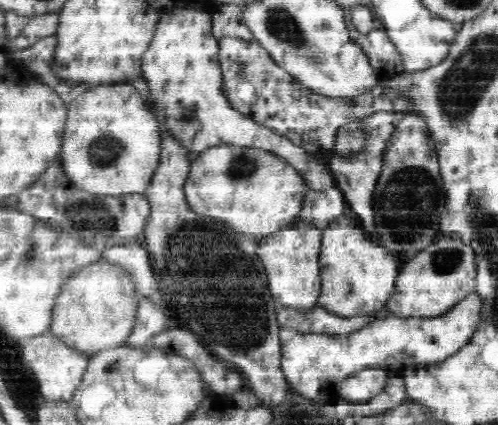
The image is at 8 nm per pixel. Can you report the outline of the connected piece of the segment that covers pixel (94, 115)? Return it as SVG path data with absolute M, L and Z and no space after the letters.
M137 84L98 86L68 104L60 161L74 187L120 197L142 194L161 159L159 122Z

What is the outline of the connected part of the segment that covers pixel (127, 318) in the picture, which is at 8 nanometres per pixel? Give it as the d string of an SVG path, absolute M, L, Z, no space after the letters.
M104 258L99 259L92 262L92 266L82 266L76 276L63 283L62 291L55 299L51 333L92 358L107 348L127 344L128 336L136 326L139 300L127 271Z

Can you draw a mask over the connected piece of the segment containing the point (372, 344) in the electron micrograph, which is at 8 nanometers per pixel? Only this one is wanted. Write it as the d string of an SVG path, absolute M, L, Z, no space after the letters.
M476 292L458 302L444 315L421 318L400 318L393 315L377 319L356 332L344 335L327 335L316 333L291 333L285 334L282 345L281 369L288 381L290 389L309 398L310 400L326 400L334 396L335 388L348 376L366 368L386 368L390 372L402 372L406 366L418 363L443 362L451 355L457 354L460 348L474 336L482 320L482 298Z

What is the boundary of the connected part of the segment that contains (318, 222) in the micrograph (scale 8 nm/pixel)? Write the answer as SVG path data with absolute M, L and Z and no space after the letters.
M336 186L315 191L308 189L302 197L299 219L325 229L346 210L345 194Z

